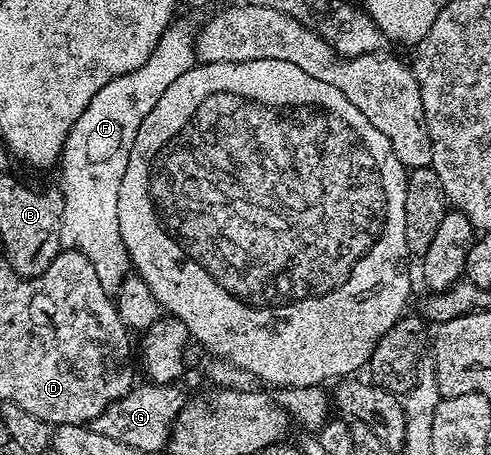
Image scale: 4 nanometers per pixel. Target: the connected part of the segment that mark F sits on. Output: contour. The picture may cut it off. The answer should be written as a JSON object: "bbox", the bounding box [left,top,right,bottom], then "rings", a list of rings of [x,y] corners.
{"bbox":[58,23,197,291],"rings":[[[173,23],[158,39],[158,47],[138,67],[138,71],[130,71],[102,87],[94,99],[78,115],[78,123],[70,131],[70,135],[64,144],[64,152],[58,162],[60,169],[59,187],[60,194],[64,196],[64,206],[62,207],[62,223],[60,224],[60,244],[69,249],[77,249],[90,263],[94,263],[94,271],[98,271],[98,279],[109,291],[119,290],[120,282],[124,280],[130,269],[128,260],[128,249],[124,246],[124,240],[118,227],[118,191],[122,187],[122,175],[126,175],[126,163],[130,163],[130,151],[134,147],[136,132],[141,123],[150,115],[154,103],[186,71],[190,71],[197,64],[196,47],[194,44],[193,26],[179,25]]]}

